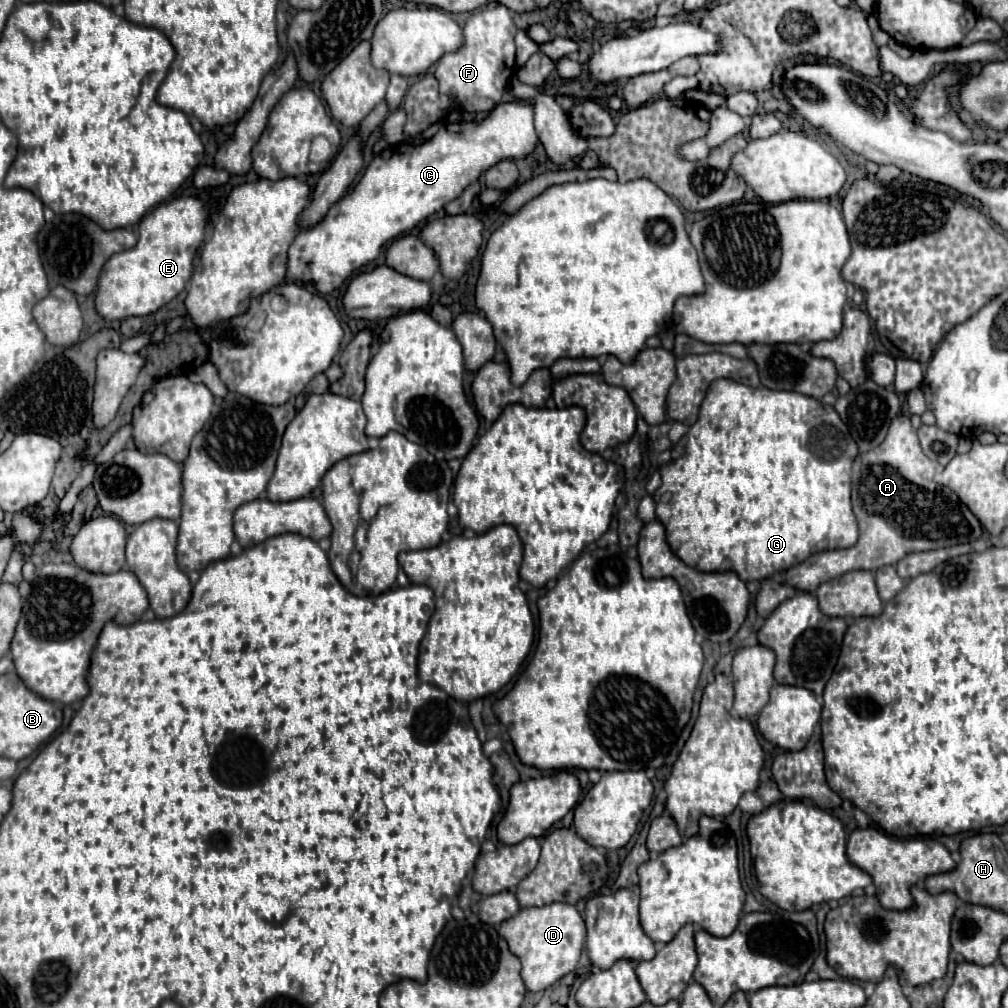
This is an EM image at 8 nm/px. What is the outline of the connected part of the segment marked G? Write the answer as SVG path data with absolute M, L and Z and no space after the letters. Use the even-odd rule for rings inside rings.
M715 380L707 390L707 396L699 410L699 420L689 428L689 432L673 446L671 460L661 468L661 486L655 490L653 498L659 510L657 518L665 526L667 544L673 554L677 554L687 566L701 572L735 572L743 582L749 580L765 580L777 572L783 572L795 564L801 564L815 552L851 548L857 542L857 520L851 510L851 466L857 456L857 444L851 440L847 426L841 422L839 414L831 406L823 406L819 400L785 390L769 390L769 388L751 388L737 384L733 380Z

